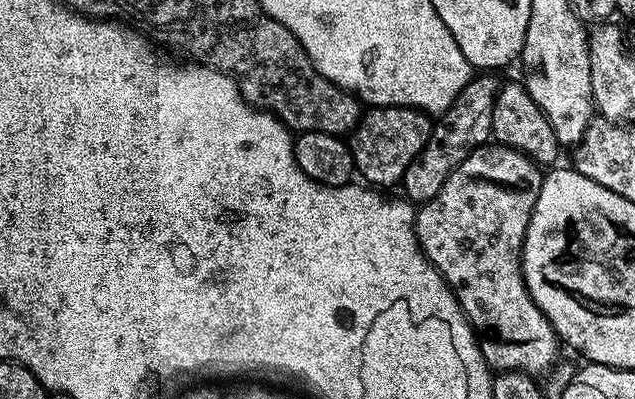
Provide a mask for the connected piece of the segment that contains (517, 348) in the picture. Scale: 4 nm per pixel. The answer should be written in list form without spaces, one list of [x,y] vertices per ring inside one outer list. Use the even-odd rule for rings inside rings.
[[[487,142],[468,154],[468,158],[464,158],[464,162],[460,162],[460,166],[456,166],[446,179],[436,198],[425,201],[416,212],[414,228],[418,232],[422,252],[433,262],[434,269],[446,279],[447,284],[456,290],[458,305],[471,325],[478,330],[483,328],[498,343],[482,344],[482,357],[495,373],[526,372],[538,378],[541,372],[549,373],[559,363],[558,335],[540,306],[536,306],[522,273],[522,247],[543,175],[543,169],[526,153],[517,152],[505,144]]]

